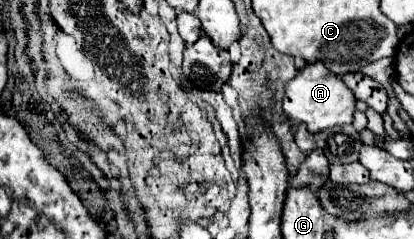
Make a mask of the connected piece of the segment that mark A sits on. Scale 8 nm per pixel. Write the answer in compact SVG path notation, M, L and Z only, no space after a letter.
M317 61L317 63L309 63L303 71L299 71L297 77L285 87L283 111L287 117L303 121L311 133L319 133L323 129L353 121L355 95L341 81L341 77L329 73L329 69L321 61Z

